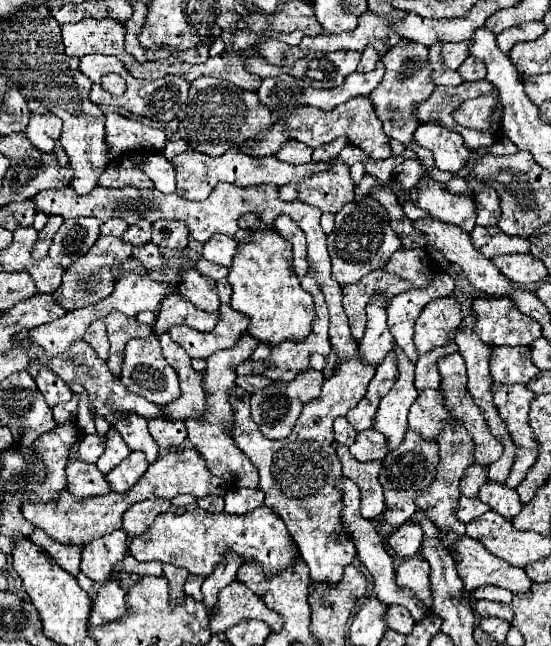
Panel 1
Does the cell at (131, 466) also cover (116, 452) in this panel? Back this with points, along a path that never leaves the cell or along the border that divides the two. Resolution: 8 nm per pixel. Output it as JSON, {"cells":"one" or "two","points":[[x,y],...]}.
{"cells":"two","points":[[105,476],[116,465],[124,461],[126,457],[129,457],[131,451]]}

